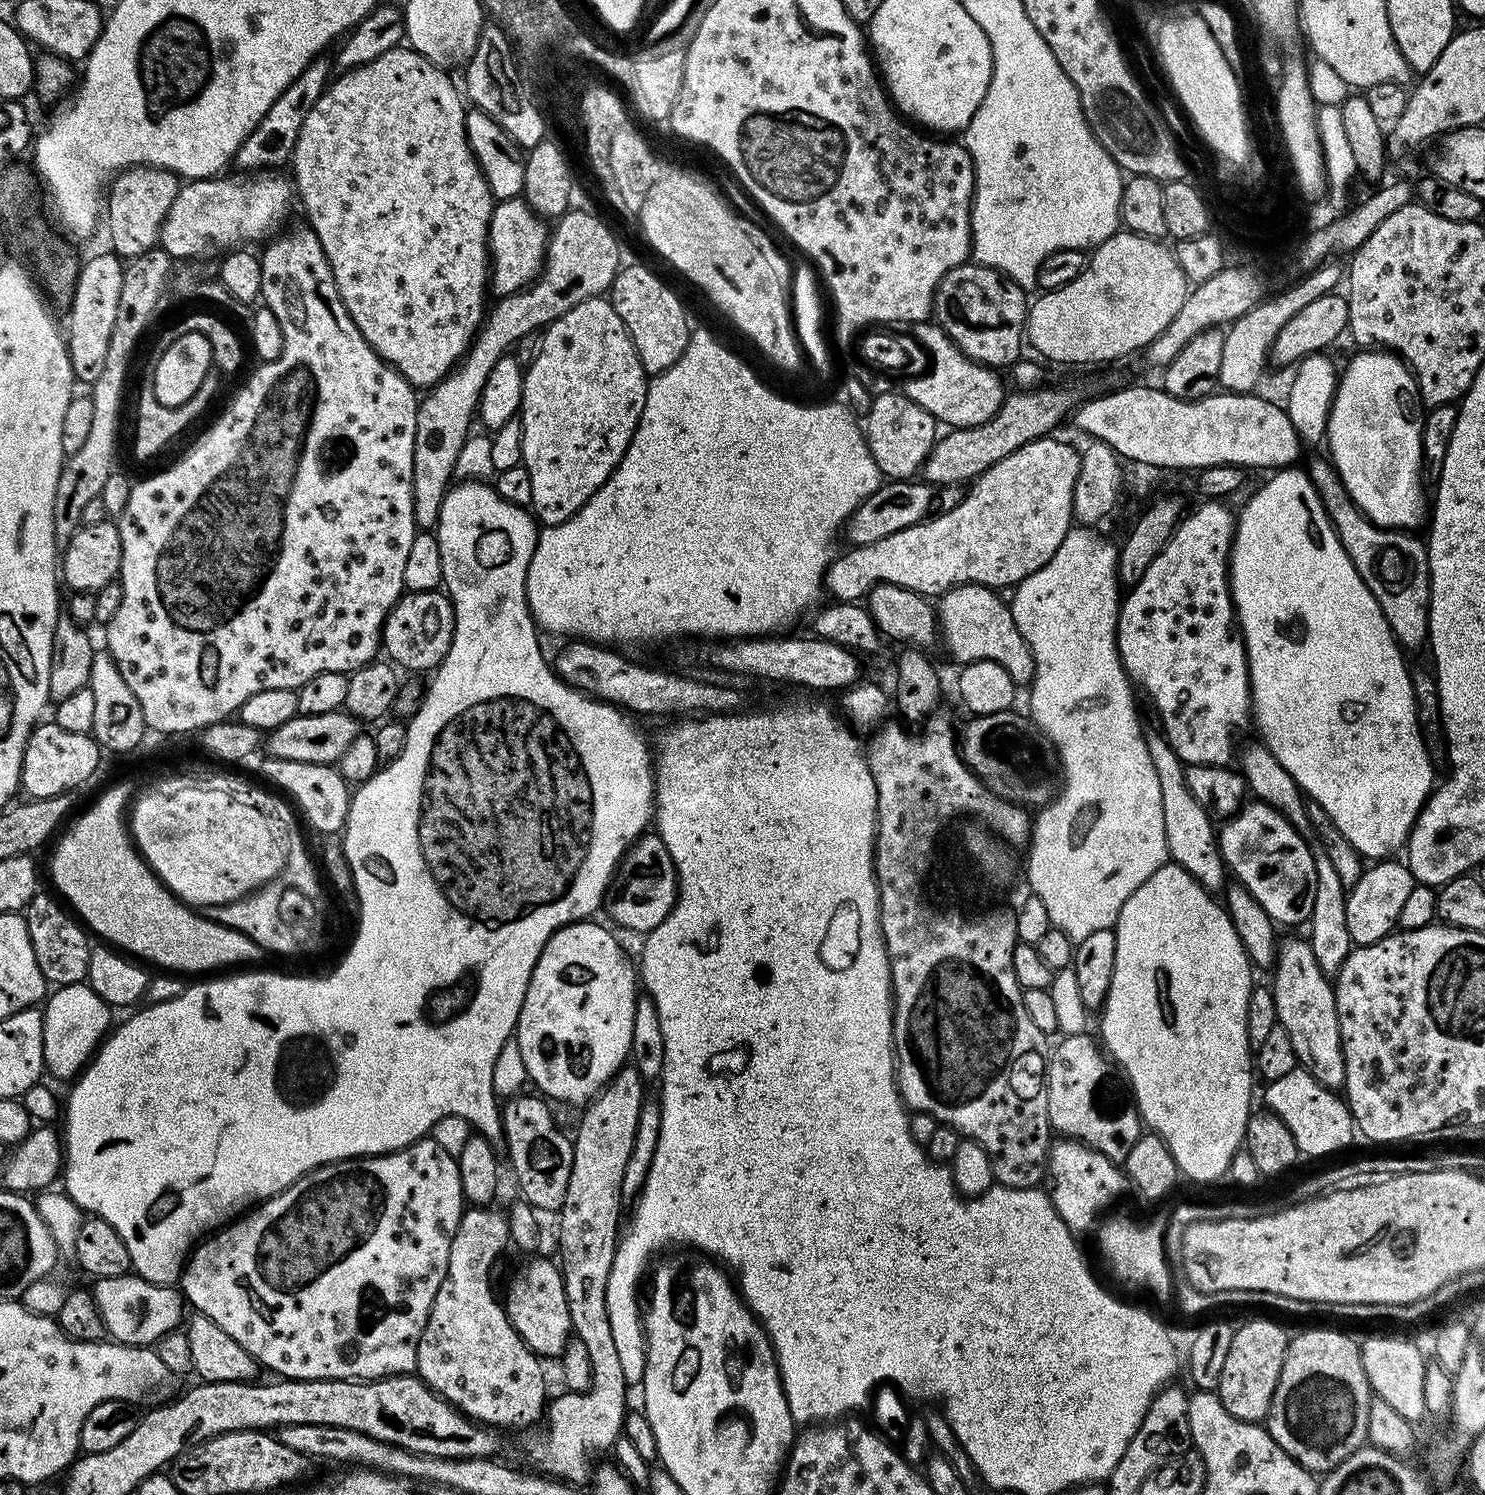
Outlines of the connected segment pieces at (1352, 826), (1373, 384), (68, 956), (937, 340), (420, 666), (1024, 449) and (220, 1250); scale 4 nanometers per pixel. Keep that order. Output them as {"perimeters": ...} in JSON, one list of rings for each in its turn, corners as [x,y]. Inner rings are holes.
{"perimeters":[[[[1289,466],[1269,476],[1272,477],[1245,502],[1244,509],[1238,512],[1238,515],[1235,517],[1236,532],[1232,535],[1232,554],[1228,557],[1228,583],[1232,590],[1232,607],[1234,609],[1235,619],[1238,621],[1238,631],[1244,641],[1244,649],[1248,655],[1248,677],[1250,678],[1250,686],[1252,687],[1252,710],[1254,720],[1255,723],[1260,723],[1260,732],[1264,735],[1261,736],[1263,743],[1267,744],[1269,750],[1276,755],[1278,762],[1282,762],[1282,766],[1286,766],[1286,770],[1292,775],[1294,782],[1300,787],[1300,791],[1304,793],[1305,797],[1307,797],[1308,800],[1316,800],[1318,806],[1322,806],[1322,809],[1326,810],[1326,814],[1333,820],[1334,826],[1353,844],[1362,857],[1372,862],[1379,862],[1396,854],[1399,848],[1401,851],[1401,849],[1407,845],[1408,835],[1414,826],[1414,822],[1418,818],[1418,814],[1424,809],[1424,803],[1428,801],[1434,792],[1434,783],[1432,784],[1434,765],[1431,762],[1431,758],[1428,756],[1427,746],[1424,744],[1424,738],[1419,724],[1419,716],[1416,713],[1416,699],[1414,698],[1414,690],[1412,689],[1410,664],[1404,661],[1405,653],[1402,651],[1400,645],[1397,644],[1396,636],[1390,630],[1390,626],[1386,622],[1386,618],[1382,614],[1382,610],[1378,606],[1374,594],[1370,594],[1366,582],[1362,582],[1358,570],[1354,570],[1354,562],[1350,562],[1350,558],[1346,554],[1342,542],[1336,537],[1336,531],[1332,529],[1332,523],[1328,521],[1324,504],[1320,500],[1320,495],[1313,489],[1312,481],[1309,479],[1307,471],[1300,466]]],[[[1360,350],[1357,353],[1338,376],[1336,393],[1328,414],[1327,455],[1344,489],[1348,491],[1348,497],[1370,523],[1380,528],[1416,530],[1423,520],[1425,523],[1430,512],[1429,497],[1428,500],[1424,497],[1426,465],[1422,450],[1422,430],[1426,412],[1420,399],[1420,387],[1416,385],[1411,368],[1395,352]]],[[[44,890],[37,891],[22,912],[28,924],[30,946],[34,946],[34,958],[38,958],[38,970],[42,970],[44,981],[56,988],[83,984],[88,979],[90,954],[93,950],[93,945],[88,944],[89,933],[85,925],[55,895],[52,896],[47,896]]],[[[937,323],[932,328],[920,328],[919,334],[932,348],[935,369],[931,376],[908,387],[908,397],[922,410],[928,411],[941,425],[948,424],[944,426],[949,429],[978,426],[994,418],[996,411],[1004,404],[1006,395],[1004,384],[1000,381],[1001,373],[986,364],[979,364],[977,360],[971,360]]],[[[437,590],[434,592],[409,592],[405,591],[404,595],[400,597],[400,601],[392,607],[390,614],[384,620],[384,630],[382,633],[382,648],[386,653],[388,651],[387,659],[391,661],[397,669],[403,670],[405,668],[408,672],[428,672],[431,673],[433,670],[440,667],[443,664],[446,654],[450,650],[452,645],[452,639],[454,638],[454,626],[456,625],[456,615],[452,609],[452,601],[448,599],[447,595],[443,591]]],[[[1056,438],[1036,439],[1007,455],[977,477],[959,503],[937,513],[940,515],[933,515],[878,542],[857,545],[844,554],[839,553],[824,573],[825,591],[832,594],[835,601],[851,603],[863,599],[878,582],[888,582],[923,596],[940,596],[950,588],[968,583],[986,585],[993,590],[1015,587],[1054,556],[1074,522],[1073,498],[1080,477],[1080,452]]],[[[431,1138],[416,1140],[410,1146],[396,1152],[384,1152],[380,1156],[338,1160],[335,1164],[313,1168],[289,1188],[283,1188],[277,1196],[255,1205],[247,1214],[197,1243],[184,1265],[178,1284],[185,1301],[191,1307],[193,1304],[199,1315],[218,1322],[218,1326],[222,1326],[222,1330],[242,1346],[242,1350],[255,1358],[261,1369],[269,1368],[277,1372],[277,1377],[286,1380],[380,1380],[383,1376],[402,1376],[415,1369],[415,1343],[426,1326],[430,1306],[434,1306],[434,1294],[438,1294],[438,1286],[442,1286],[442,1278],[446,1278],[450,1242],[454,1242],[465,1207],[462,1178],[458,1174],[455,1155],[442,1150],[442,1146]]]]}

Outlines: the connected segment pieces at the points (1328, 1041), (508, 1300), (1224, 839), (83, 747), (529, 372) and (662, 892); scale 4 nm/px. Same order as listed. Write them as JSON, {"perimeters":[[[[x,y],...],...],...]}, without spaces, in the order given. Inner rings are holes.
{"perimeters":[[[[1281,939],[1276,949],[1276,963],[1270,987],[1274,1006],[1278,1006],[1278,1022],[1290,1034],[1299,1067],[1321,1084],[1333,1090],[1343,1089],[1346,1082],[1346,1058],[1342,1058],[1342,1034],[1338,1030],[1338,1006],[1333,981],[1318,966],[1314,950],[1307,940]]],[[[540,1255],[525,1259],[528,1261],[513,1274],[512,1281],[508,1284],[508,1297],[503,1297],[502,1303],[508,1313],[508,1321],[537,1356],[559,1358],[573,1335],[570,1306],[559,1263]]],[[[1248,802],[1241,807],[1235,816],[1227,821],[1228,824],[1218,832],[1220,853],[1224,859],[1227,871],[1232,872],[1235,879],[1270,914],[1270,918],[1277,925],[1289,924],[1295,926],[1303,919],[1311,917],[1314,906],[1314,886],[1316,885],[1316,871],[1314,870],[1314,858],[1312,857],[1313,845],[1304,841],[1305,837],[1289,825],[1288,819],[1278,810],[1274,810],[1269,804]]],[[[55,722],[44,723],[37,723],[28,736],[20,771],[23,791],[28,791],[27,795],[34,800],[71,793],[76,790],[72,788],[79,784],[87,785],[89,778],[101,771],[99,768],[102,749],[96,743],[95,736],[86,732],[74,734],[74,730],[62,730],[62,726]]],[[[607,299],[587,300],[578,306],[574,306],[574,310],[566,310],[566,314],[562,314],[562,318],[558,318],[553,324],[547,325],[543,332],[544,337],[541,338],[540,342],[538,341],[535,356],[524,374],[522,402],[520,403],[518,419],[522,426],[522,463],[524,469],[530,474],[530,486],[534,490],[531,511],[541,525],[551,526],[566,522],[566,518],[573,516],[600,489],[602,482],[606,482],[606,478],[610,478],[610,474],[626,454],[626,450],[634,438],[634,430],[642,418],[642,406],[646,406],[650,377],[645,372],[642,362],[634,350],[632,339],[622,322],[622,318],[618,318],[618,314],[612,309],[611,303]]],[[[645,831],[625,852],[618,865],[619,879],[611,885],[606,897],[606,912],[616,924],[629,928],[632,932],[647,934],[656,929],[670,914],[676,904],[676,867],[666,842],[655,831]],[[620,879],[624,880],[620,880]]]]}

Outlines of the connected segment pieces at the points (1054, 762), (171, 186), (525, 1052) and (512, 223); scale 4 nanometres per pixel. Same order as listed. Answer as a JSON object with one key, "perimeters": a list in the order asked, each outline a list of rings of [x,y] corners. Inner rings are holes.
{"perimeters":[[[[1009,710],[969,719],[964,736],[962,732],[962,755],[993,792],[1039,810],[1051,804],[1058,791],[1058,753],[1052,741],[1024,716]]],[[[136,164],[133,168],[115,173],[106,192],[106,216],[108,212],[111,251],[121,258],[131,258],[157,247],[160,224],[166,218],[170,206],[174,206],[174,198],[181,183],[181,177],[176,173],[168,168],[155,168],[152,164]]],[[[596,922],[568,924],[553,932],[538,962],[518,1014],[514,1039],[528,1071],[527,1079],[536,1083],[549,1101],[587,1105],[625,1067],[632,1050],[634,1010],[638,995],[638,972],[624,957],[620,944]]],[[[527,200],[499,201],[493,207],[488,227],[488,254],[490,257],[490,288],[497,297],[509,296],[528,287],[544,266],[544,251],[548,248],[550,228],[537,216]]]]}

